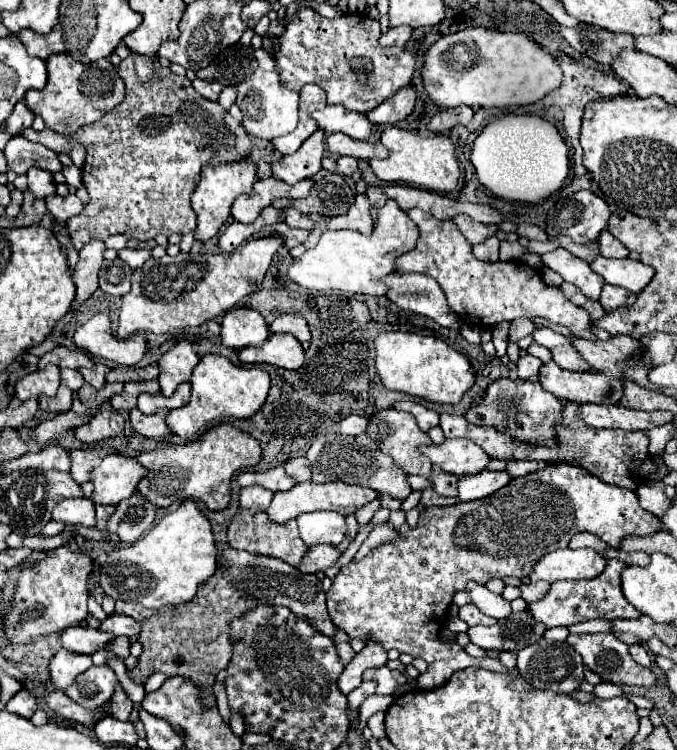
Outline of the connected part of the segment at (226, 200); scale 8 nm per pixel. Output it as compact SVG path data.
M242 160L242 162L236 162L236 164L204 166L202 168L202 178L200 178L196 190L192 192L192 210L196 214L194 238L200 240L200 242L206 242L206 240L214 238L218 234L220 226L228 220L232 202L238 196L248 194L252 190L254 182L256 182L256 166L254 166L252 160Z

